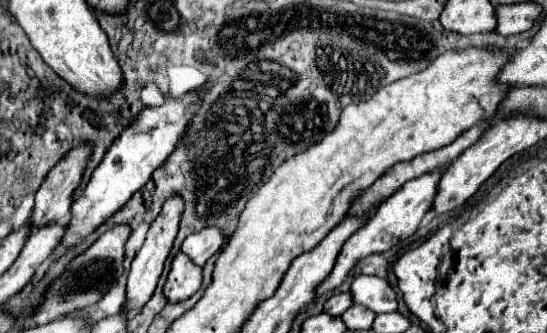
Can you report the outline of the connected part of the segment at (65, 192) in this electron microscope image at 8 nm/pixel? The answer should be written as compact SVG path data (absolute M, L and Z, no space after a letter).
M79 143L75 149L69 149L69 153L63 155L63 159L47 173L45 181L41 183L41 187L35 195L35 209L33 209L33 217L31 217L31 225L35 229L39 229L39 227L43 227L51 221L63 221L65 223L67 217L71 217L73 191L79 187L89 159L91 159L91 145L89 143Z

